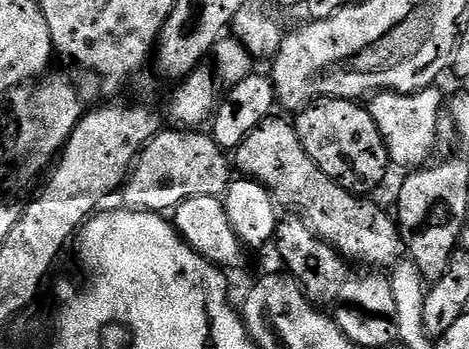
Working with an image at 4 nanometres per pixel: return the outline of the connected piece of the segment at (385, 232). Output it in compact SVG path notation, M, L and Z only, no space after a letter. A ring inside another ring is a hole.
M272 116L266 118L257 128L253 128L253 132L249 132L249 136L245 136L243 143L233 151L233 166L240 175L260 182L274 196L280 207L288 206L292 215L304 218L317 237L325 240L352 263L360 262L363 265L360 267L363 268L390 268L398 266L404 257L403 237L399 234L399 223L393 217L392 211L390 214L389 211L382 210L377 203L370 202L370 197L350 194L348 190L341 188L341 184L329 180L329 176L325 176L325 172L317 168L309 152L305 152L290 121Z

